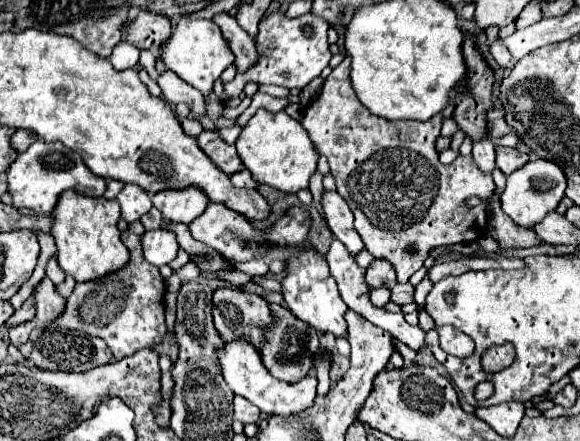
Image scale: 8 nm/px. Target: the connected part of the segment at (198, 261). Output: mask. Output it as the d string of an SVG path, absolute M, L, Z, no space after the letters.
M167 222L166 225L169 231L176 234L179 246L191 256L191 262L201 272L223 272L223 270L233 272L233 266L227 262L227 258L223 258L219 252L215 252L213 248L209 248L203 242L197 242L191 236L187 224Z

